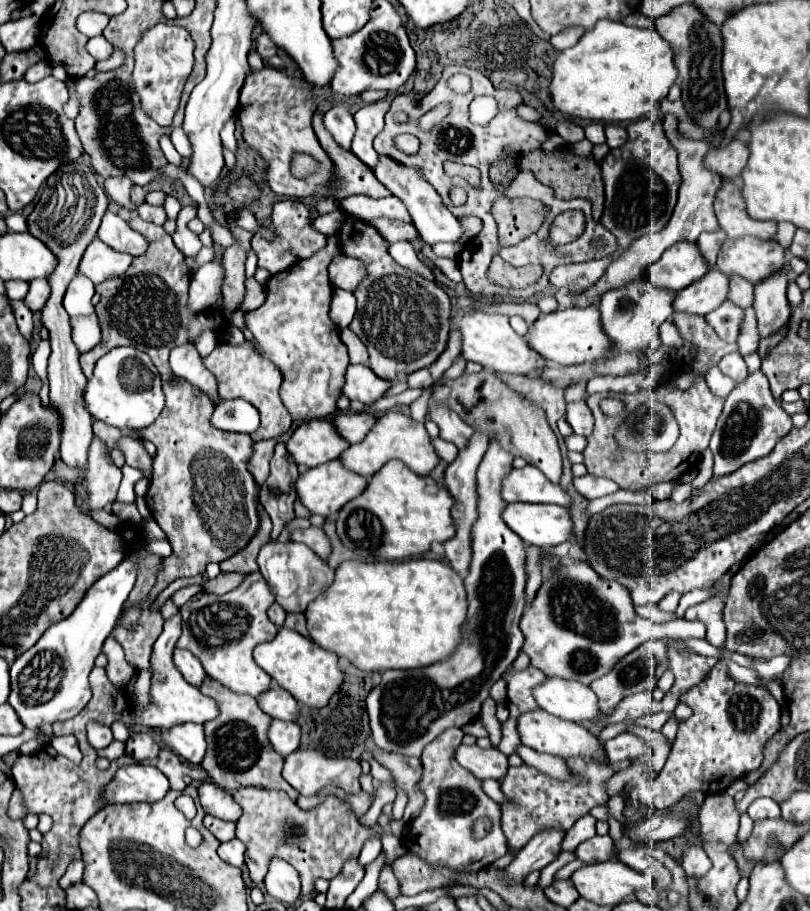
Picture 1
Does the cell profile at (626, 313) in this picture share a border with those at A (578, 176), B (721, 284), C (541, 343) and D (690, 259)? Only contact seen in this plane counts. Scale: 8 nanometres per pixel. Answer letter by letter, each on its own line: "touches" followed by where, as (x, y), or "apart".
A: apart
B: touches (673, 302)
C: touches (604, 330)
D: touches (657, 286)

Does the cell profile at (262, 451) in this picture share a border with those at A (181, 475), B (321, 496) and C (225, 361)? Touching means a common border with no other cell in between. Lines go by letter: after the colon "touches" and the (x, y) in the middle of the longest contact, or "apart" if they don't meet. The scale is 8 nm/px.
A: touches (249, 470)
B: apart
C: touches (265, 439)

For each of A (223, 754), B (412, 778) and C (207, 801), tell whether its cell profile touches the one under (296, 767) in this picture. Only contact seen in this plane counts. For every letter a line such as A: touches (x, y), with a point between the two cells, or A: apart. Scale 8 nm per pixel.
A: touches (287, 780)
B: apart
C: apart

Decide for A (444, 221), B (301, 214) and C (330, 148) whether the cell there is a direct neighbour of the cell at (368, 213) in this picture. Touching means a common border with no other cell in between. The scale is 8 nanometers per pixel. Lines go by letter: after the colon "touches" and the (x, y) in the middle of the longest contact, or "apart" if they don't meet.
A: touches (404, 205)
B: apart
C: touches (367, 195)

